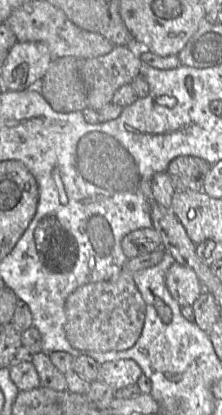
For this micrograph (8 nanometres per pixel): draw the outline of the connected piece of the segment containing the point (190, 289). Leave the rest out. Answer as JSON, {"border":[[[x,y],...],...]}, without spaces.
{"border":[[[174,262],[166,273],[166,286],[180,306],[192,306],[204,291],[194,270]]]}

